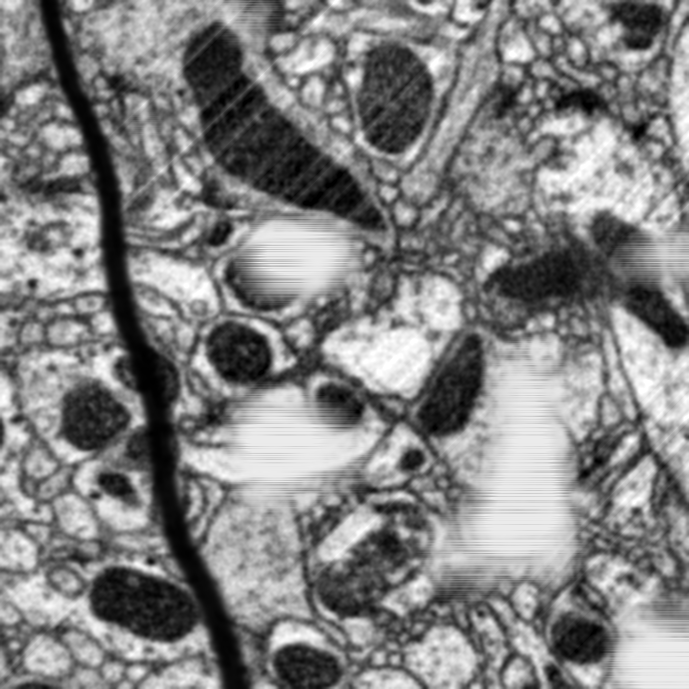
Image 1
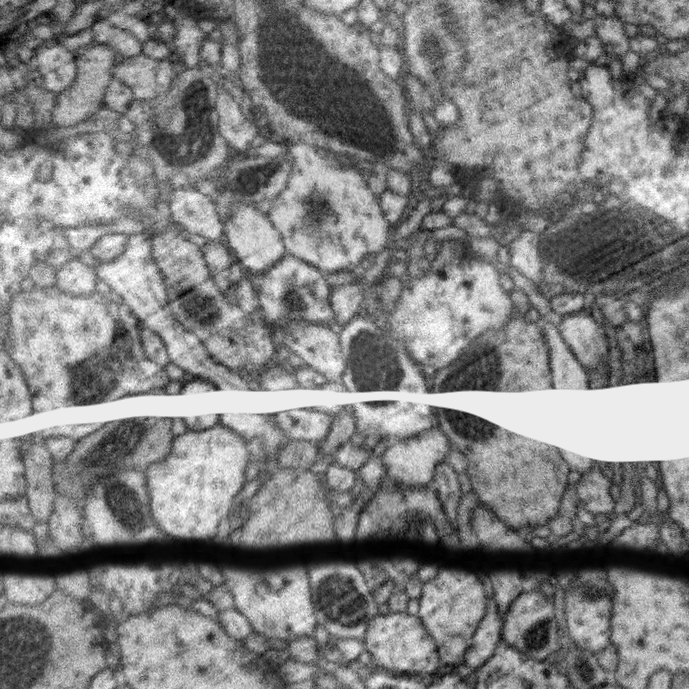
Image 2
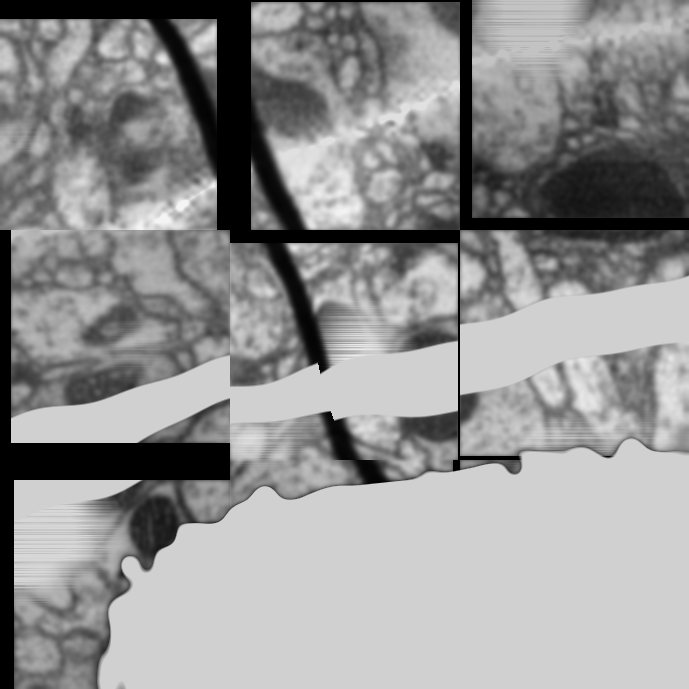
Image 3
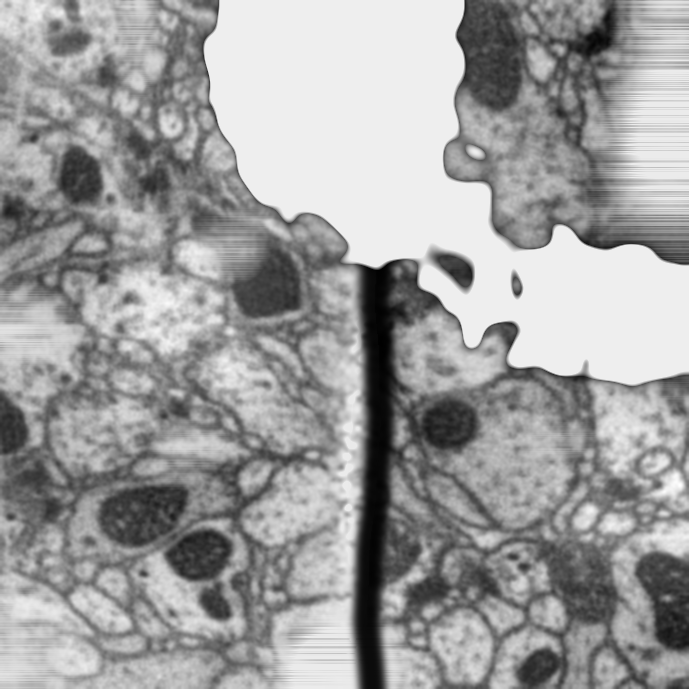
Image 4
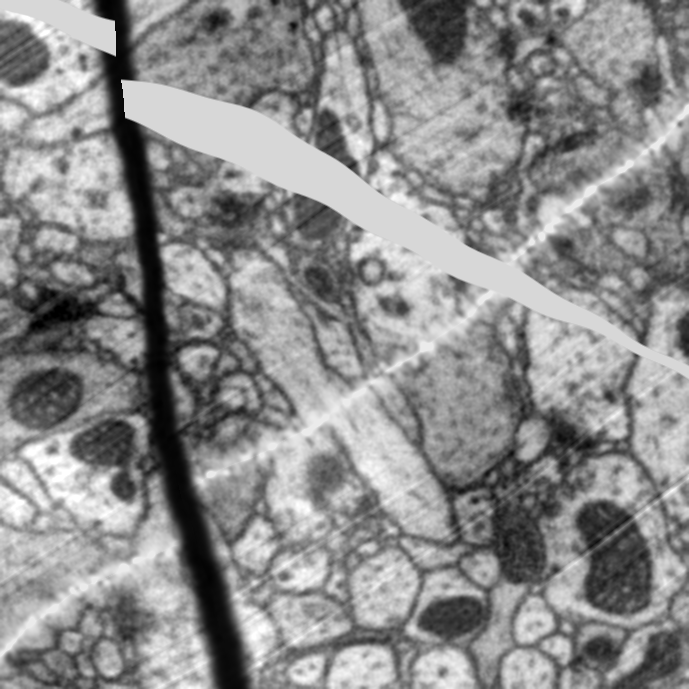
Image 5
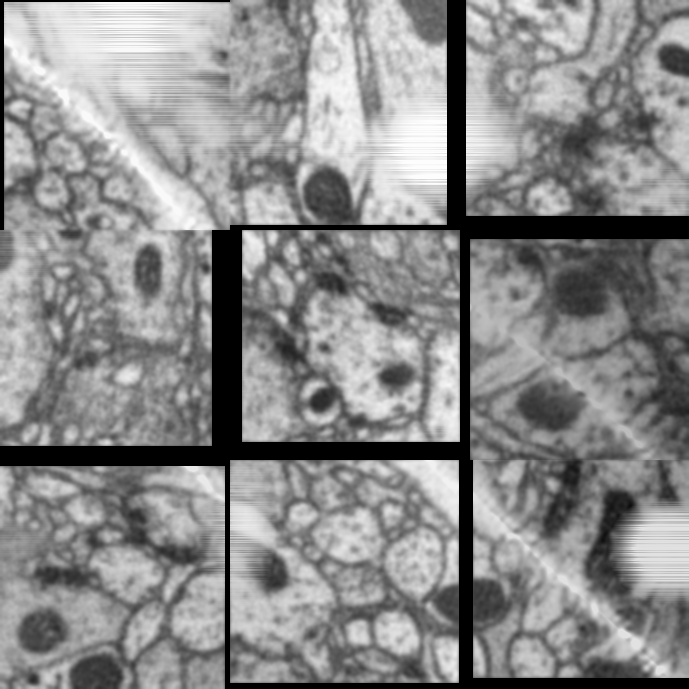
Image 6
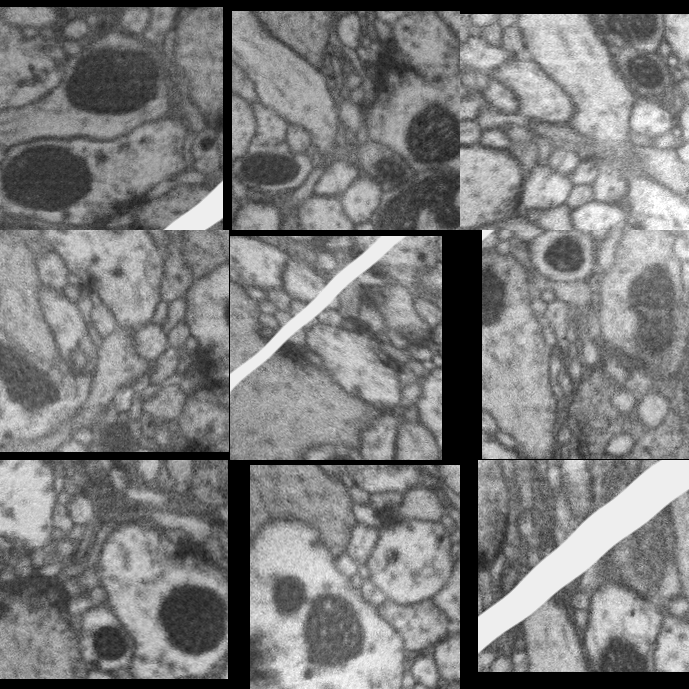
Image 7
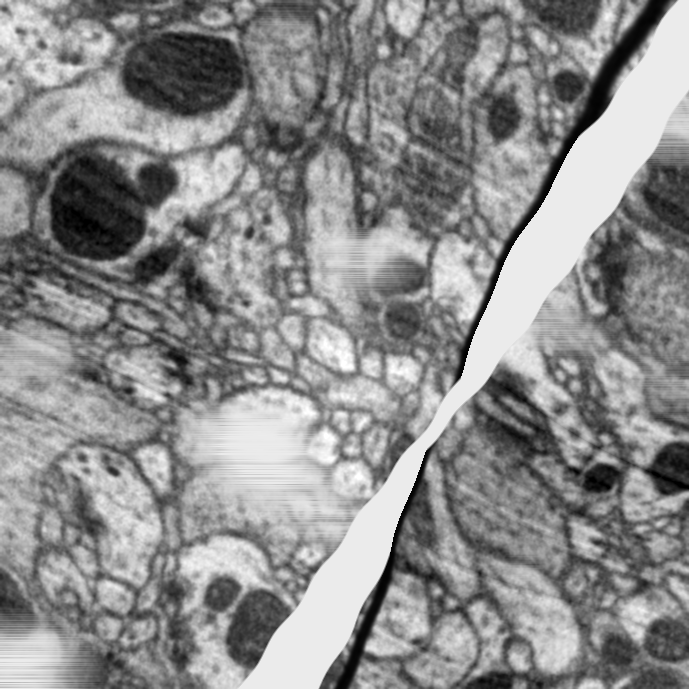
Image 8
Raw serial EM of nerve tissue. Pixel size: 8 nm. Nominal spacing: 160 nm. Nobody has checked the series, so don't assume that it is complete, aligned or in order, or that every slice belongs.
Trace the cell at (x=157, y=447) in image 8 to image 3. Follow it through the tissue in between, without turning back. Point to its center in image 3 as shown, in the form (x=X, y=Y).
(x=210, y=352)

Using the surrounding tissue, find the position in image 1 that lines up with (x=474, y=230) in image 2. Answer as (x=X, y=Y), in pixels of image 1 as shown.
(x=440, y=266)

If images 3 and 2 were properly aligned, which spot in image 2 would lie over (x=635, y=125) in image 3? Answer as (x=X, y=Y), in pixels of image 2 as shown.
(x=663, y=176)

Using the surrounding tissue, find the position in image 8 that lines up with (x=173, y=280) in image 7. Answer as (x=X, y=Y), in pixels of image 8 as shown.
(x=172, y=540)

